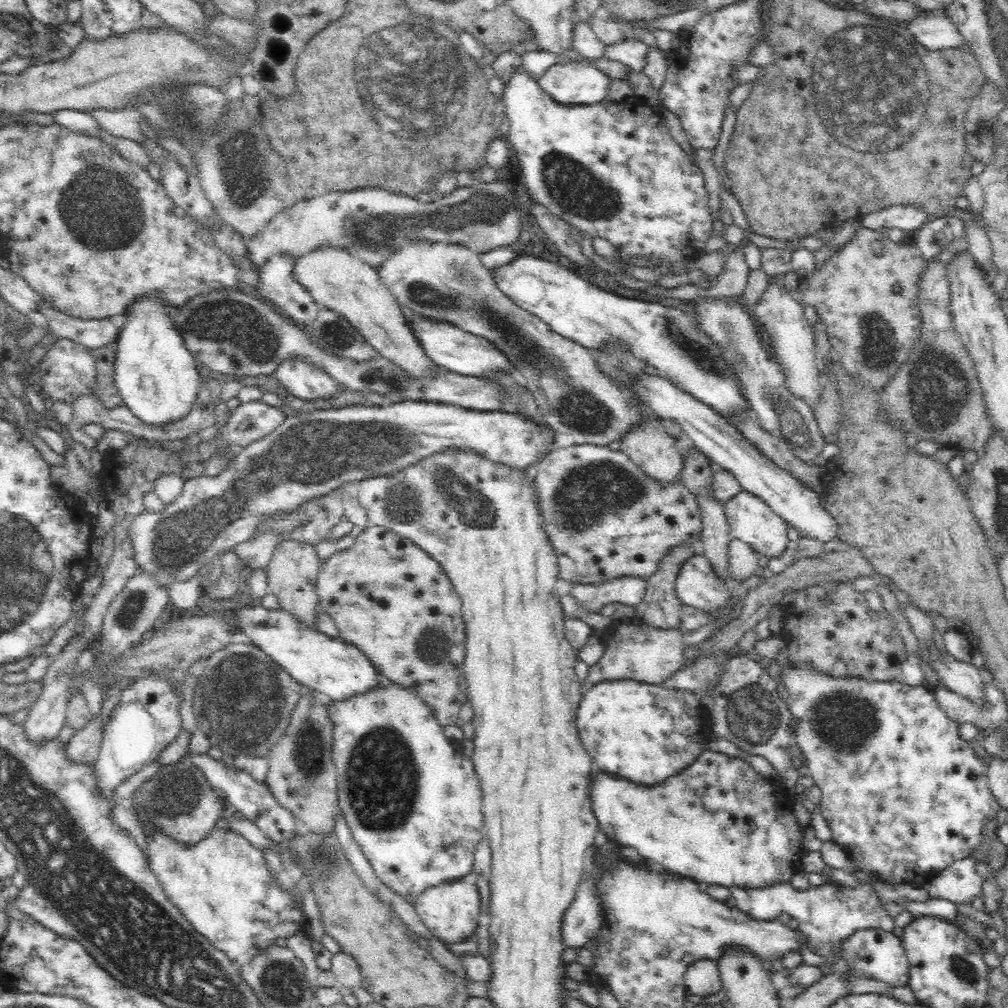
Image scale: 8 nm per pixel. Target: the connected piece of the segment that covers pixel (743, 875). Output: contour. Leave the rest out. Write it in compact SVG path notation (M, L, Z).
M702 747L692 764L662 782L648 786L614 773L593 770L593 774L589 774L586 788L598 829L608 839L621 846L635 848L640 856L652 860L666 872L684 874L698 882L723 886L740 884L754 888L776 882L790 882L796 872L794 866L798 866L805 851L805 828L797 825L796 816L790 808L784 808L770 778L762 776L744 757Z

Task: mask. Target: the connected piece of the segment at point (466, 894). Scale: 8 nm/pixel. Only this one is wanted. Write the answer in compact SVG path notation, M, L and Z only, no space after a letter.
M460 877L426 888L416 896L413 907L422 922L434 935L449 942L460 942L460 940L464 940L464 937L474 934L473 932L482 918L480 901L477 886L466 882L464 877Z

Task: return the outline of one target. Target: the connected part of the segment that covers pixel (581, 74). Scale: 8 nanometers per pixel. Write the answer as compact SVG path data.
M585 62L554 64L539 78L540 85L560 106L594 104L606 96L610 77Z

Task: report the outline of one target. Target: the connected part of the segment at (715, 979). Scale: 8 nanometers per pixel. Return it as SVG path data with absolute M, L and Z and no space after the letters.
M698 960L688 968L685 979L688 991L704 997L723 988L714 960Z

